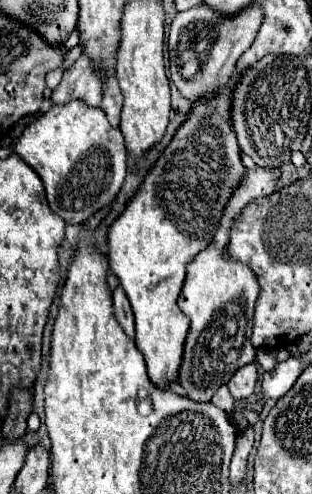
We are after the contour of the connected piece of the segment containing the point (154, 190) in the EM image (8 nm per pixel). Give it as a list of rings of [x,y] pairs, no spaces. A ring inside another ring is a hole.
[[[234,80],[226,84],[226,88],[202,102],[192,104],[192,112],[188,120],[178,128],[174,140],[164,150],[164,156],[146,176],[138,194],[130,200],[126,210],[116,218],[110,228],[108,244],[110,244],[110,270],[118,276],[120,286],[126,290],[126,296],[134,310],[136,320],[136,346],[142,350],[148,378],[158,388],[168,390],[172,382],[178,382],[180,364],[184,354],[184,340],[190,330],[190,320],[178,308],[178,298],[182,292],[182,284],[186,278],[186,264],[202,252],[214,238],[214,230],[218,228],[220,216],[230,198],[230,190],[240,182],[244,164],[240,160],[240,146],[230,130],[230,90],[234,88]]]

